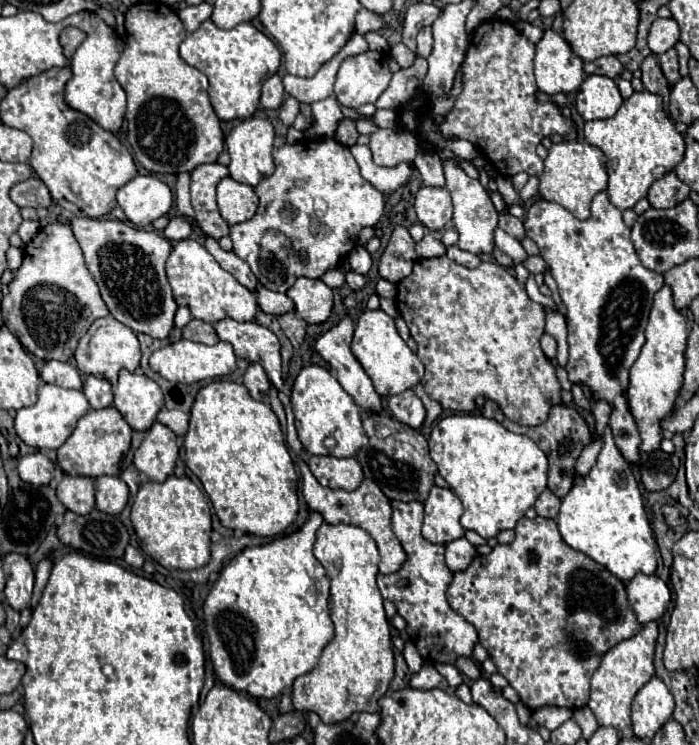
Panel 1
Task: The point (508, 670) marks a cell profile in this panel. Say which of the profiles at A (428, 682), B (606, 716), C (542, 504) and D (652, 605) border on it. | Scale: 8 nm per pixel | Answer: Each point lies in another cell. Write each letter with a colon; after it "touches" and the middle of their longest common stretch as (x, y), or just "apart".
A: apart
B: touches (602, 658)
C: touches (546, 517)
D: touches (630, 606)

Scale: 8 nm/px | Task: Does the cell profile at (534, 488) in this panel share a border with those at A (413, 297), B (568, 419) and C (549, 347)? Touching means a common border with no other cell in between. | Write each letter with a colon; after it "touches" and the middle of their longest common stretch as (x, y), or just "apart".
A: touches (462, 412)
B: touches (544, 455)
C: apart

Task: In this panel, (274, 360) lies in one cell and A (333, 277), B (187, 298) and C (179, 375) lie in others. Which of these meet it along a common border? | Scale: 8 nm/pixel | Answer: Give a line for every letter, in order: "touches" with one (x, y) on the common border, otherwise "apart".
A: apart
B: touches (232, 319)
C: touches (232, 347)

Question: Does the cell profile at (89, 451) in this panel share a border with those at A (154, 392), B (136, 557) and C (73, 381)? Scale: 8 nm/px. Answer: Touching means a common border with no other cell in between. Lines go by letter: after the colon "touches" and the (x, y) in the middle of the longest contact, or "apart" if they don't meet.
A: touches (123, 417)
B: apart
C: apart

